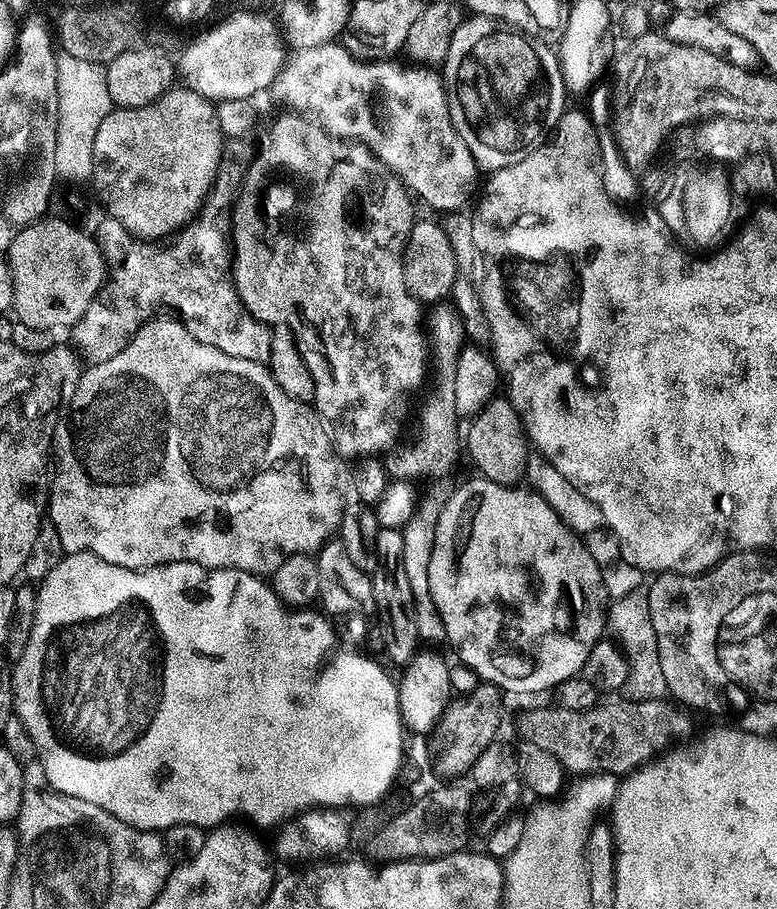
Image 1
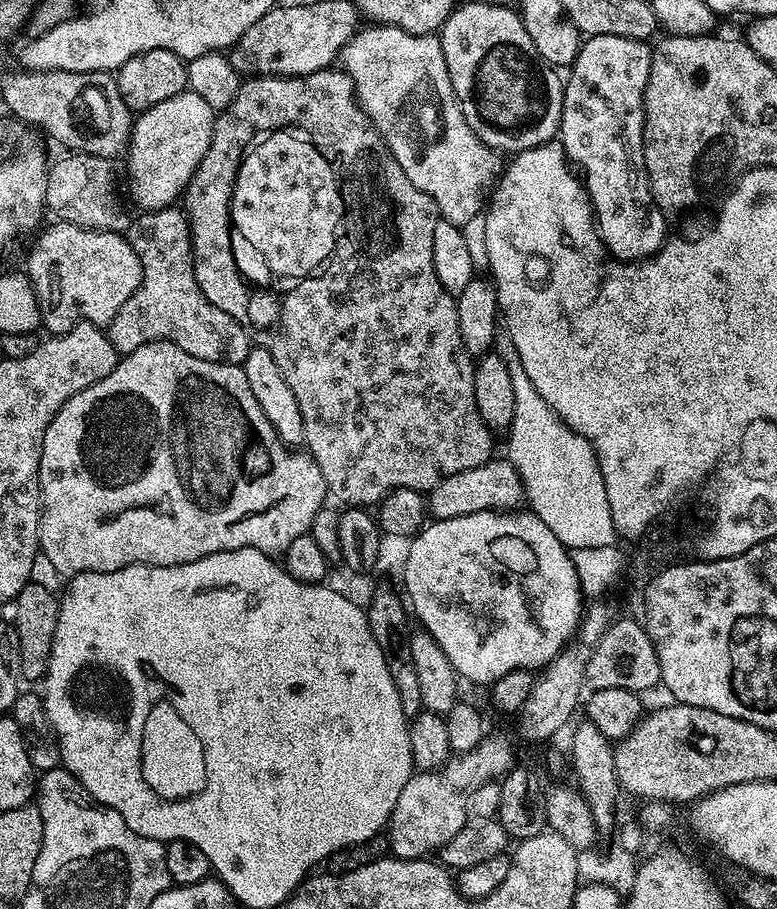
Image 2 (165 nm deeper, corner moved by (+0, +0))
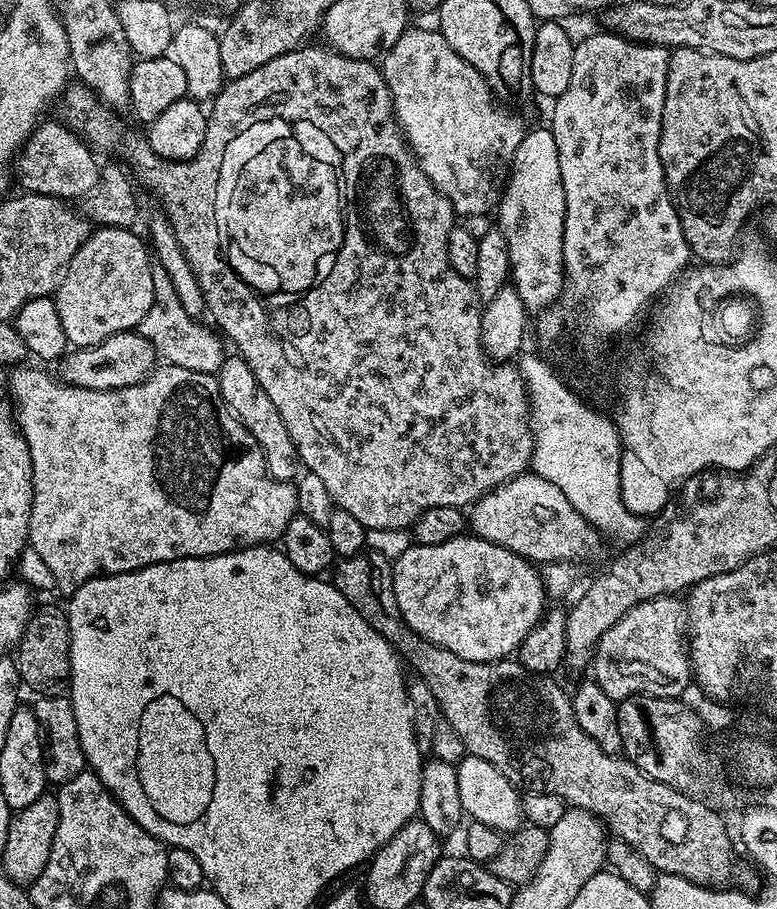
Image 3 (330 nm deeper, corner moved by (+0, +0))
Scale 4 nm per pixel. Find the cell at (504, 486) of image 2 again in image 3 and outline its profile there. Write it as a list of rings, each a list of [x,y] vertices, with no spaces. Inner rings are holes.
[[[535,474],[516,476],[491,492],[485,492],[481,500],[471,505],[470,528],[483,540],[494,542],[540,566],[560,561],[592,560],[599,554],[602,543],[600,533],[574,510],[574,506],[570,506],[566,494]]]

